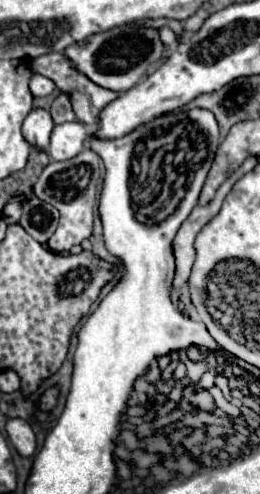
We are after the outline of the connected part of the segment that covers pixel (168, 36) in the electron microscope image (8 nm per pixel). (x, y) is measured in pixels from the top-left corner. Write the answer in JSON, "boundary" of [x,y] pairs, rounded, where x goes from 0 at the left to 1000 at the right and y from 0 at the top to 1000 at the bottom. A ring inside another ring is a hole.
{"boundary":[[[627,51],[619,59],[604,59],[619,67],[619,87],[635,91],[635,99],[650,99],[650,91],[681,91],[696,83],[696,75],[642,51]]]}

